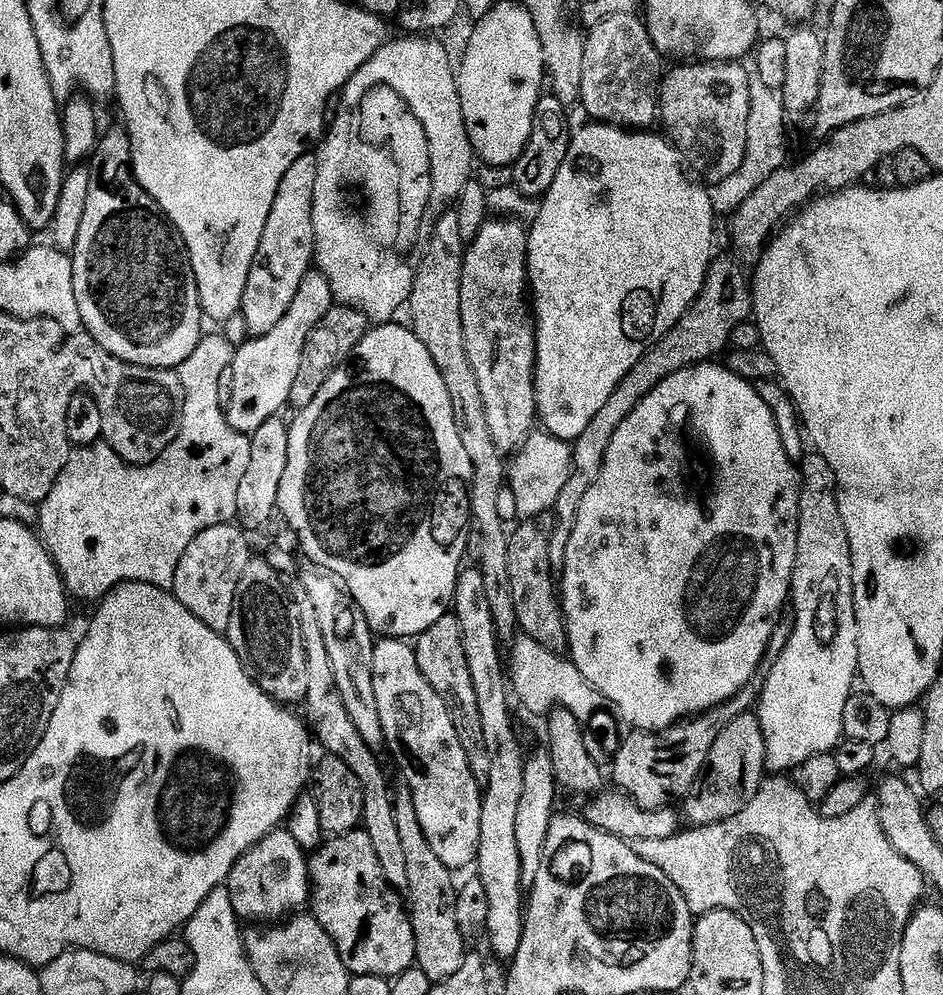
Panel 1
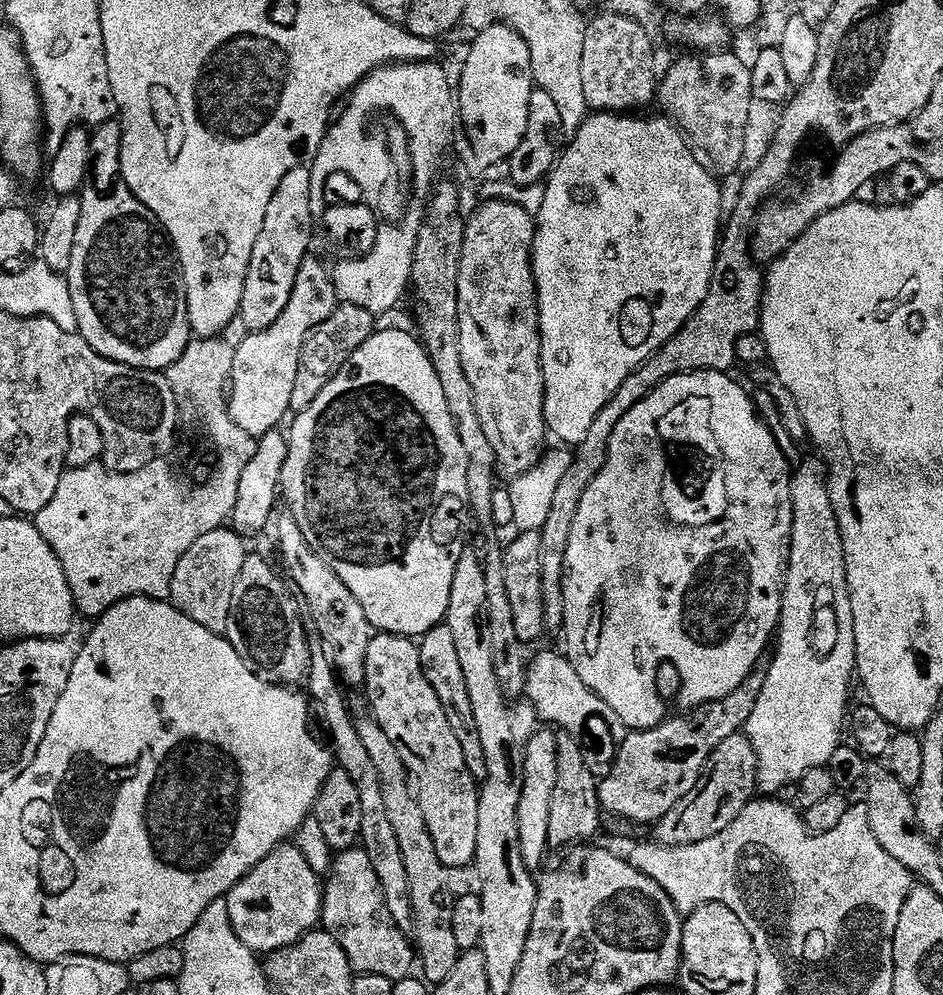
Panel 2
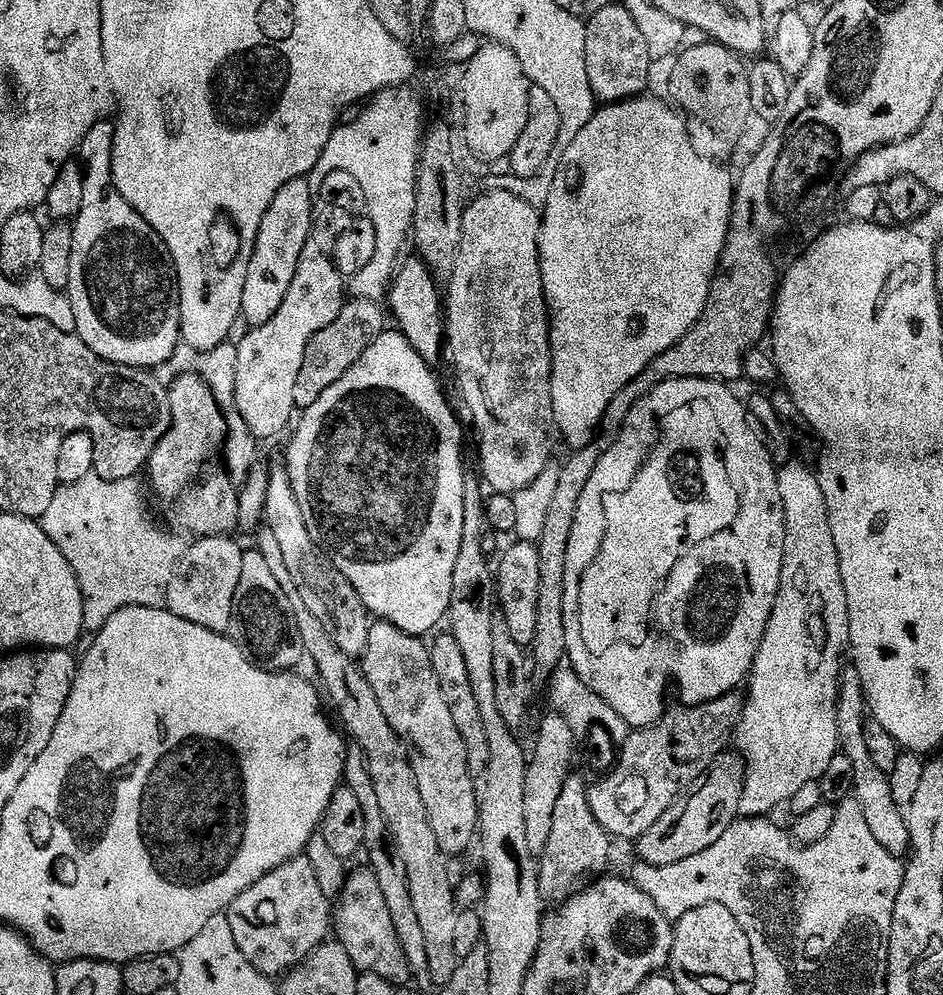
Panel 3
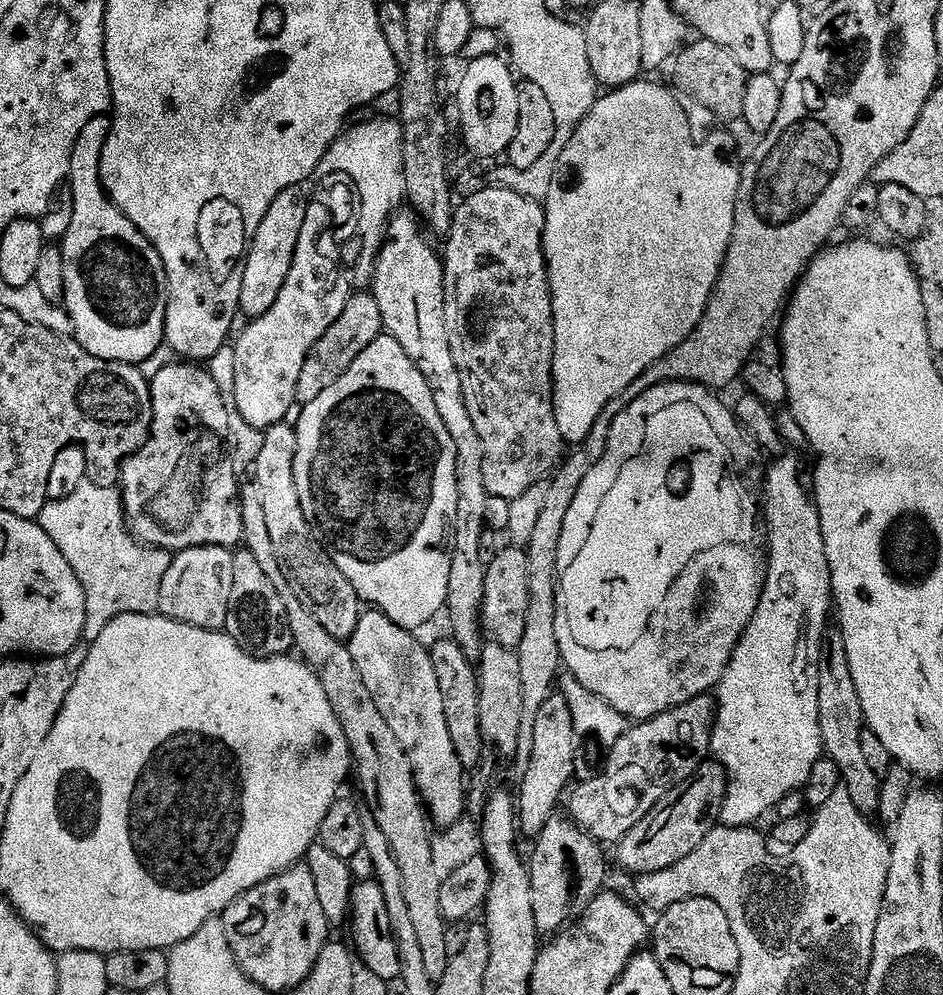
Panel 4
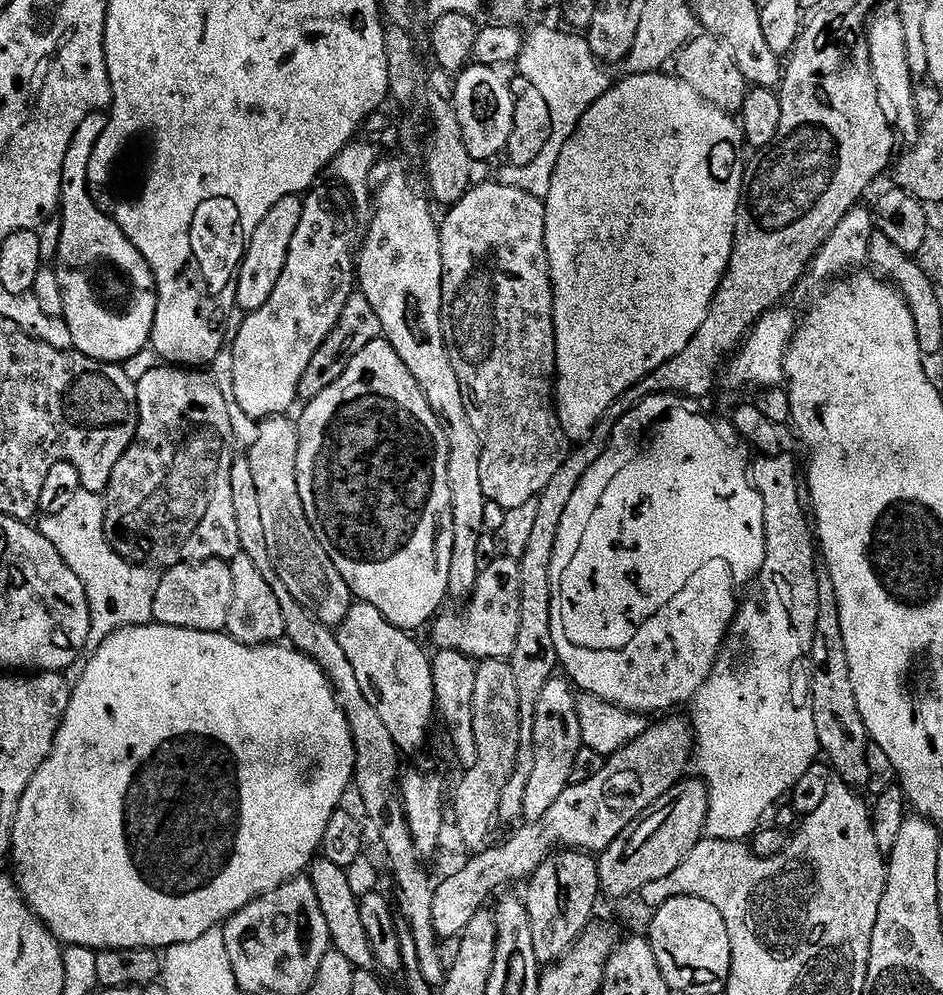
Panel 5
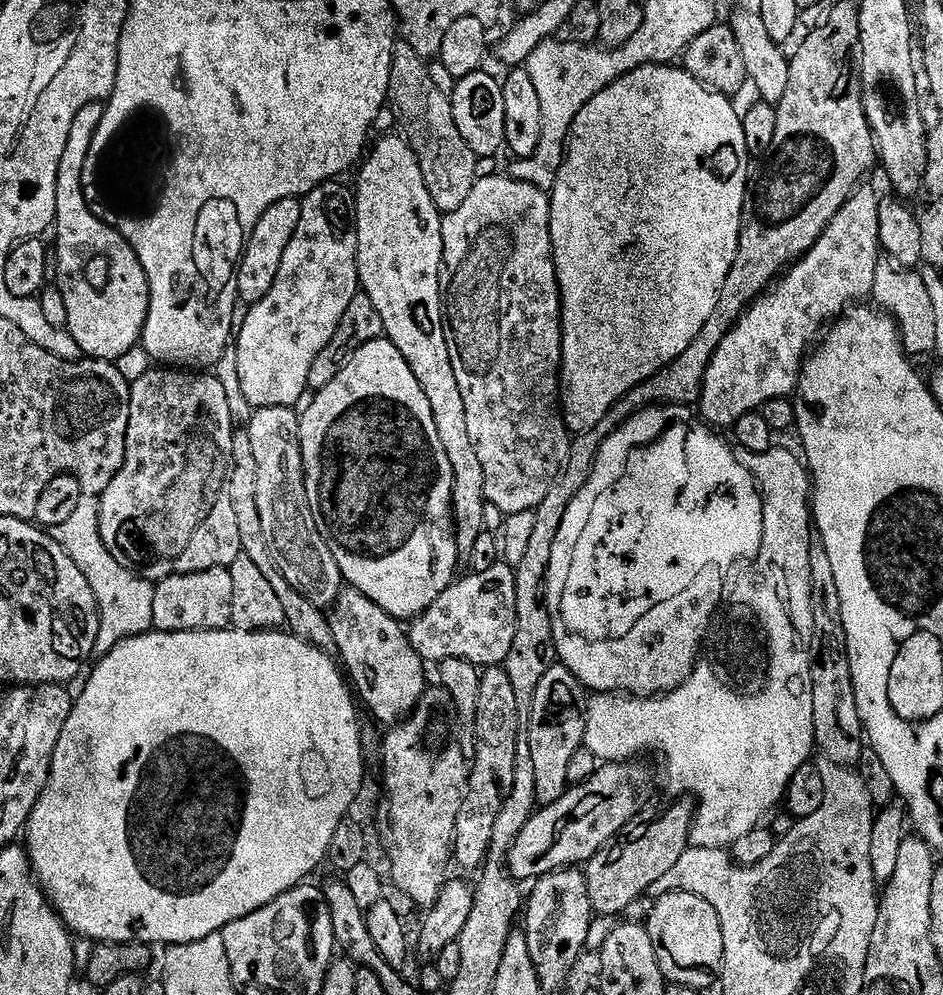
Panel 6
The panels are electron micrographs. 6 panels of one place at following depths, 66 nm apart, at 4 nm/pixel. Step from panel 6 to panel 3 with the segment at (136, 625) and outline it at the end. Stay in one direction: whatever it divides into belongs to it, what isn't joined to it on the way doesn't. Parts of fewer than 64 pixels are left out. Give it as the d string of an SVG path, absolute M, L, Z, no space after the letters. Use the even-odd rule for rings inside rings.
M89 474L78 482L63 485L38 520L50 542L54 542L58 550L62 550L66 562L70 562L78 578L78 586L84 599L84 632L88 634L99 632L106 620L129 604L137 604L143 608L163 605L168 583L180 561L181 553L178 548L176 552L177 537L171 531L163 532L158 525L152 524L147 510L144 509L144 496L136 483L135 479L103 480L100 476Z

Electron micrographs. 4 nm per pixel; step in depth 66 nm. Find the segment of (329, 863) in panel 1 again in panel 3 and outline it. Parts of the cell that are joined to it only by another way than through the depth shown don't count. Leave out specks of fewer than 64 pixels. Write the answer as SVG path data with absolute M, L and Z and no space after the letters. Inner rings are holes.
M363 866L357 872L349 871L344 888L334 900L334 916L336 912L335 939L350 954L354 966L360 972L373 972L379 976L397 978L406 972L406 963L399 944L398 934L390 920L389 907L382 896L378 878L371 867Z

